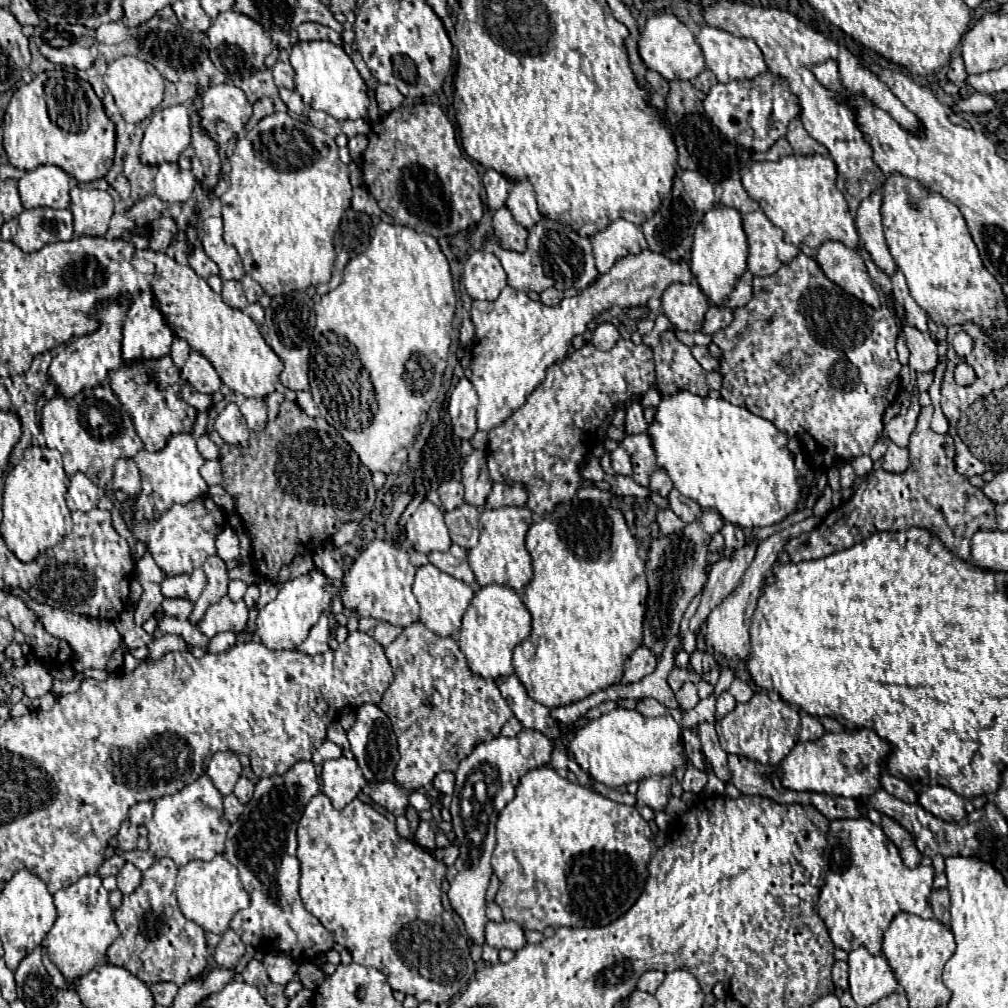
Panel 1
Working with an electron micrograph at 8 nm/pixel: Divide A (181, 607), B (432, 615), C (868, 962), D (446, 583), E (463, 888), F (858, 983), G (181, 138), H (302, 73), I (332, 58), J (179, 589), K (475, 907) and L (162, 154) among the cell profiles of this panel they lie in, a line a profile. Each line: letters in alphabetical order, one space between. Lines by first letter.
A
B D
C F
E K
G L
H I
J

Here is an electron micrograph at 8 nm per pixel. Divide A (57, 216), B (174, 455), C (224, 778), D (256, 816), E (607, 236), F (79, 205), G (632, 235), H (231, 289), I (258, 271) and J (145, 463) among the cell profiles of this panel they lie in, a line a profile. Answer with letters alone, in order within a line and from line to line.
A
B J
C
D
E G
F
H
I

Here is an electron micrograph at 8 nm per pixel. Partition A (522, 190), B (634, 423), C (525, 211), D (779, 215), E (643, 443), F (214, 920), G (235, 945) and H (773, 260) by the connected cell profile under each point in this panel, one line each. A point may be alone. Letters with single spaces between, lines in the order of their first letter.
A C
B
D
E
F
G
H

